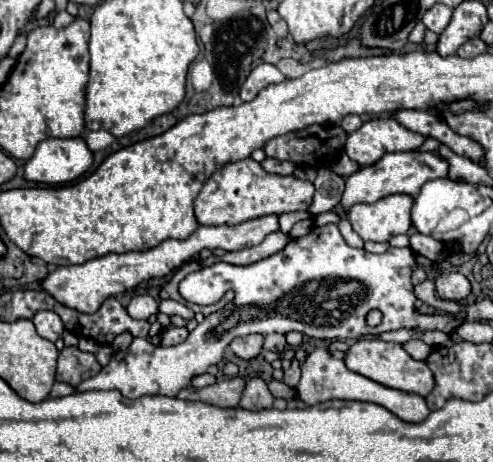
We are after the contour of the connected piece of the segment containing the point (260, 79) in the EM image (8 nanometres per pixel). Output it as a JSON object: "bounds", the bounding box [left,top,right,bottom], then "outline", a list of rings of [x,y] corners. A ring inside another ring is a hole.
{"bounds":[240,64,286,102],"outline":[[[258,64],[258,66],[250,72],[250,76],[246,78],[246,82],[242,84],[242,88],[240,88],[240,98],[242,98],[244,102],[250,102],[250,100],[254,100],[254,96],[256,96],[262,88],[266,88],[268,84],[278,84],[278,82],[282,82],[282,80],[286,80],[286,76],[284,76],[274,64]]]}

